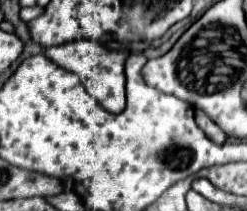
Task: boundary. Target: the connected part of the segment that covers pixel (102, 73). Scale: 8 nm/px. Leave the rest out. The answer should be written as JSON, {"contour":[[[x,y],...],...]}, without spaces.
{"contour":[[[79,39],[79,41],[71,41],[71,43],[63,43],[57,47],[47,47],[43,51],[43,55],[53,61],[55,65],[77,73],[81,77],[83,83],[87,83],[87,87],[93,91],[93,97],[97,97],[97,101],[111,113],[117,113],[119,109],[125,107],[125,73],[123,73],[123,65],[127,59],[127,53],[123,51],[111,51],[107,47],[103,47],[101,43],[93,41],[93,39]]]}

